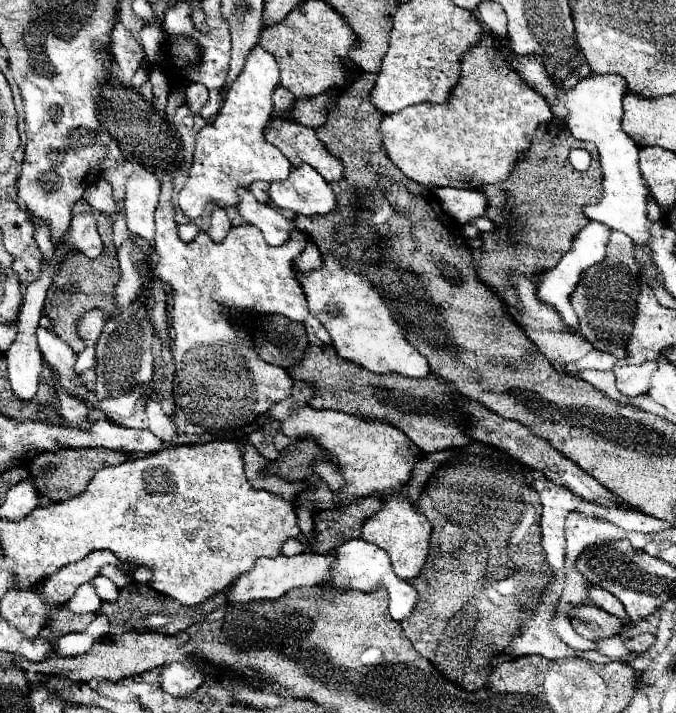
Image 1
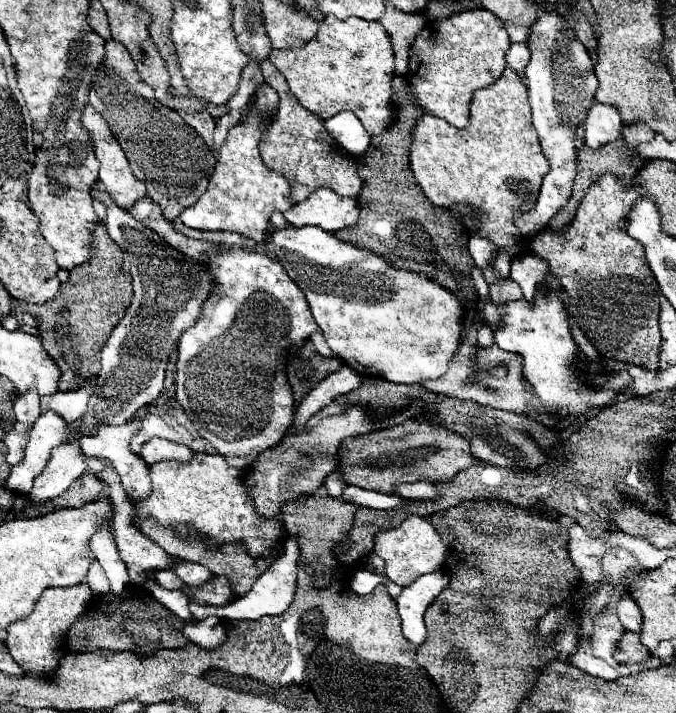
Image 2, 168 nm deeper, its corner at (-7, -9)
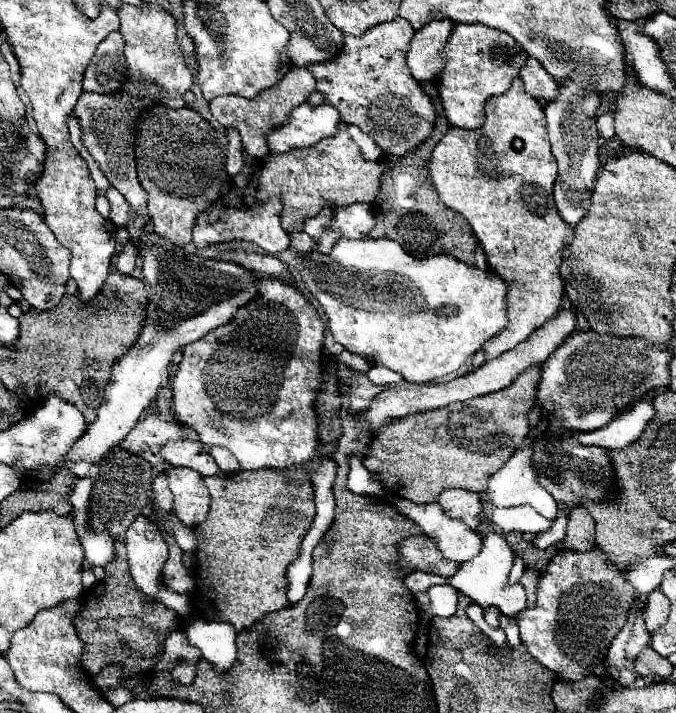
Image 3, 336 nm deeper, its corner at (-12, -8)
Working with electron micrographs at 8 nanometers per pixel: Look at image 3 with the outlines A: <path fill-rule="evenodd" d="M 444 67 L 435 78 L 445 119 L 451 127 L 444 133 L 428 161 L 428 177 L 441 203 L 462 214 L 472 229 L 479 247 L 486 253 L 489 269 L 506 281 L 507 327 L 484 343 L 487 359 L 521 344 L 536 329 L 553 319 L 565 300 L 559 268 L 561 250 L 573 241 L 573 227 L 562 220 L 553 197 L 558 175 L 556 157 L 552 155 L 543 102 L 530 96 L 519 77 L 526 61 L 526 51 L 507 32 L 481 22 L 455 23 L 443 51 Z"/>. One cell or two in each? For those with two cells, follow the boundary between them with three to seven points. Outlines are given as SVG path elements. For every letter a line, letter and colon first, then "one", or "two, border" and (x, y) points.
A: two, border (518, 77), (508, 89), (485, 101), (484, 120), (478, 127), (451, 126)

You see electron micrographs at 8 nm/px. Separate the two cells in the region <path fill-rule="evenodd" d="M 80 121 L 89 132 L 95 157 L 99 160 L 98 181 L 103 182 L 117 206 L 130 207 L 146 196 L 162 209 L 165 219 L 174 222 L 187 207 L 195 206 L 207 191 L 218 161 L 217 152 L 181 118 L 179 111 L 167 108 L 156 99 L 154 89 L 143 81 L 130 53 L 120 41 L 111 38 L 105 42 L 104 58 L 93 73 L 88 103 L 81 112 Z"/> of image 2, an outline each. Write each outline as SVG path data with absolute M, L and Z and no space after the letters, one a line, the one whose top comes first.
M111 38L105 42L104 58L93 73L88 90L88 102L106 119L129 160L134 176L146 186L146 197L162 209L165 219L174 222L187 207L196 205L196 201L207 191L210 184L218 161L217 152L206 144L198 131L181 118L179 111L167 108L156 99L154 89L143 81L130 53L120 41Z
M88 102L85 104L83 112L81 112L80 121L81 126L89 132L95 157L99 160L98 181L103 182L107 191L111 194L113 201L117 203L117 206L130 207L138 199L145 197L146 186L143 184L143 181L139 181L134 176L129 165L129 160L125 156L125 152L122 146L120 146L119 141L117 141L114 132L111 132L106 119Z

